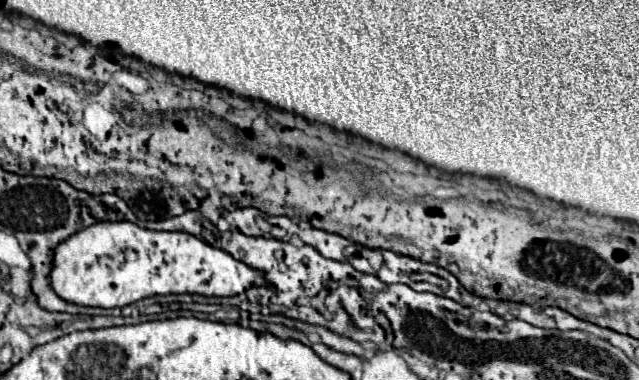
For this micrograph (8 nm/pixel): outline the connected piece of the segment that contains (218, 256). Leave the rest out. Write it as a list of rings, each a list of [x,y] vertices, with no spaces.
[[[100,222],[100,224],[92,224],[88,228],[82,228],[80,232],[68,236],[68,240],[62,240],[56,248],[54,248],[54,254],[52,254],[52,268],[50,268],[50,284],[52,284],[52,290],[66,302],[70,304],[80,304],[80,306],[100,306],[100,308],[116,308],[116,306],[126,306],[126,304],[132,304],[136,300],[142,300],[142,298],[148,298],[148,296],[154,296],[154,294],[200,294],[200,296],[236,296],[236,294],[242,294],[244,290],[252,288],[252,286],[264,286],[268,284],[268,280],[264,280],[264,274],[262,272],[256,272],[256,268],[248,268],[248,264],[240,262],[240,260],[234,260],[228,252],[224,250],[218,250],[218,248],[212,248],[210,244],[202,242],[200,238],[192,236],[192,234],[186,234],[186,232],[156,232],[156,230],[146,230],[146,228],[140,228],[132,222]]]

